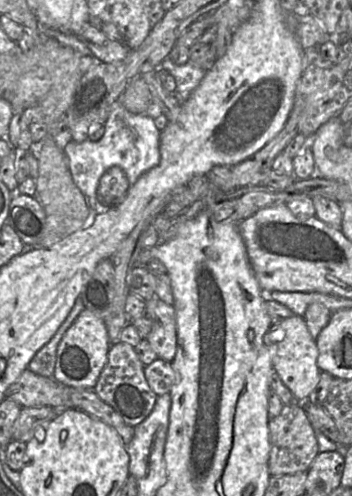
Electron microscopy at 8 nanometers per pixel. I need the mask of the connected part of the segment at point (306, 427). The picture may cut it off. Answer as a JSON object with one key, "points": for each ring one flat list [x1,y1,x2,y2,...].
{"points":[[284,405,281,413,268,422,270,458,268,462,271,476,281,476,306,472,318,452,318,444,313,427,302,405]]}

